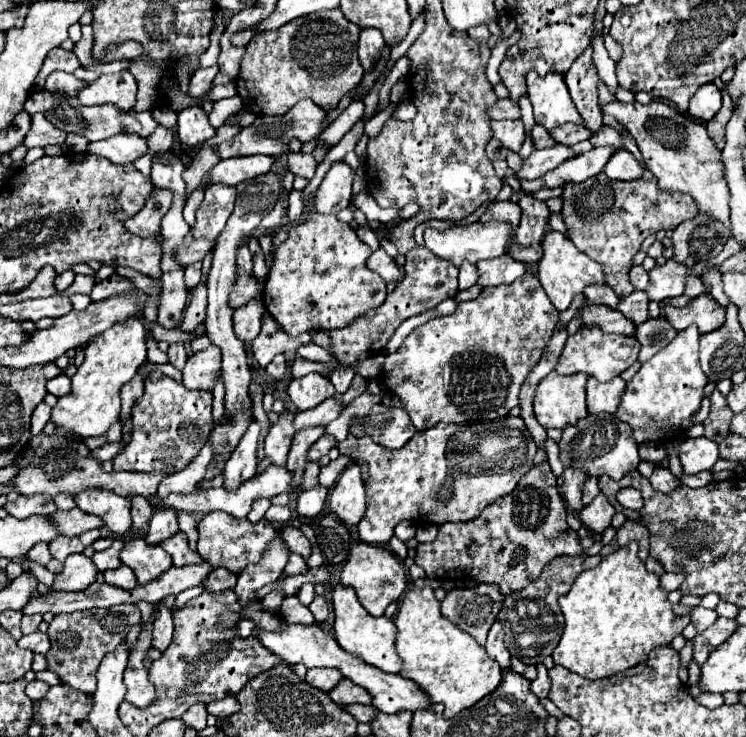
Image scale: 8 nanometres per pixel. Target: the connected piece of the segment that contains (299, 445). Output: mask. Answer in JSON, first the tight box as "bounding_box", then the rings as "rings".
{"bounding_box":[286,427,324,497],"rings":[[[314,427],[314,429],[302,429],[302,433],[294,435],[290,453],[288,453],[288,465],[286,469],[292,473],[292,497],[300,493],[302,477],[304,477],[304,467],[308,463],[308,449],[316,439],[324,435],[324,427]]]}

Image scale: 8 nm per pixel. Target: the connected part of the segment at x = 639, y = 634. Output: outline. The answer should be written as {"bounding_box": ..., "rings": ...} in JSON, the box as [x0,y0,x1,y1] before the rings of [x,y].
{"bounding_box":[552,541,690,679],"rings":[[[630,541],[628,545],[604,557],[600,565],[594,567],[592,571],[580,573],[572,589],[560,599],[560,609],[564,613],[566,625],[560,643],[552,653],[552,659],[558,665],[566,667],[568,671],[578,673],[580,677],[586,679],[610,677],[622,669],[646,661],[648,653],[654,647],[670,643],[690,623],[690,617],[680,617],[672,611],[672,603],[668,601],[668,591],[660,587],[660,577],[656,573],[650,573],[640,561],[636,541]]]}

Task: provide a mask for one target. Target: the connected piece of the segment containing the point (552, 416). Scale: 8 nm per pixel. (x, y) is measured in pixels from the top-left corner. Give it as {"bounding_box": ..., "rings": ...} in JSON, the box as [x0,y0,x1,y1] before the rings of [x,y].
{"bounding_box":[534,371,588,429],"rings":[[[550,371],[536,389],[534,415],[542,427],[564,429],[568,423],[576,425],[578,419],[588,415],[586,409],[586,373],[558,375]]]}

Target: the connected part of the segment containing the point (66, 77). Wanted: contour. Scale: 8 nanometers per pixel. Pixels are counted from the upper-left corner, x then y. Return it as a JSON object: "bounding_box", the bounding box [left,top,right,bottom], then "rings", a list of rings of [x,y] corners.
{"bounding_box":[46,71,86,97],"rings":[[[54,71],[46,79],[46,91],[56,93],[56,95],[74,97],[74,93],[78,93],[78,89],[82,89],[82,85],[86,85],[86,83],[78,81],[74,75],[64,73],[64,71]]]}

